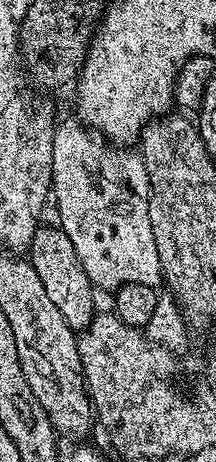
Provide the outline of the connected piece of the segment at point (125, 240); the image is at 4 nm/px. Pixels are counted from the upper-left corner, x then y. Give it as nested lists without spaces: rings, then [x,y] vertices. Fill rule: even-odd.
[[[78,119],[62,121],[53,138],[51,182],[54,203],[59,203],[58,227],[69,234],[96,289],[160,283],[163,267],[149,222],[151,186],[138,151],[88,130]]]

